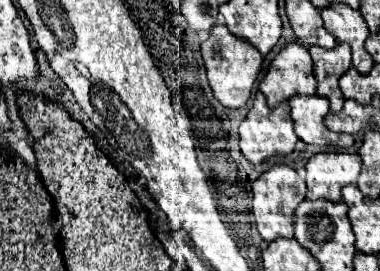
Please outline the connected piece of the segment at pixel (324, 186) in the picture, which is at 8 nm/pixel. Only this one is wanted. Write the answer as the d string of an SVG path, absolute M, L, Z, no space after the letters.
M319 152L305 164L307 172L307 198L325 198L331 202L341 200L341 188L357 184L361 172L359 154L351 152Z

